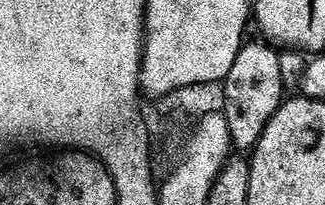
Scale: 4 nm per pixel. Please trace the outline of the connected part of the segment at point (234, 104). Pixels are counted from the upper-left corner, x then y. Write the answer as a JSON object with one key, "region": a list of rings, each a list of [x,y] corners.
{"region":[[[248,41],[223,82],[226,98],[223,113],[228,120],[232,143],[238,149],[241,147],[249,150],[259,142],[269,120],[285,100],[279,53],[270,43],[263,42]]]}

